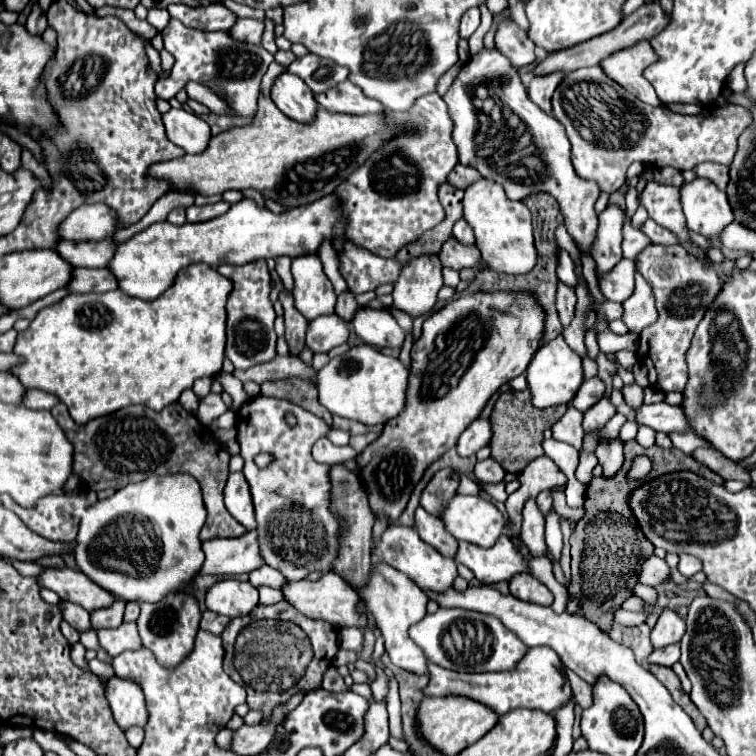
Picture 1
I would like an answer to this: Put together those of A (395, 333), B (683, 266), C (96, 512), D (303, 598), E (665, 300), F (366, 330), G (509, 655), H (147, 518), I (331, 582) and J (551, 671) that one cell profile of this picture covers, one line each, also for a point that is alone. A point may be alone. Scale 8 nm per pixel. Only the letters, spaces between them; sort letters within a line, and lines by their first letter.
A F
B E
C H
D I
G
J

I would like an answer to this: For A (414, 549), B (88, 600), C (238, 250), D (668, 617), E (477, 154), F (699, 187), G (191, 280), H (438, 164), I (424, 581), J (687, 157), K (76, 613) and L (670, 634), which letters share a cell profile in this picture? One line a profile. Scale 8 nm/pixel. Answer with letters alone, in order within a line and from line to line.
A I
B
C
D L
E
F
G
H
J
K

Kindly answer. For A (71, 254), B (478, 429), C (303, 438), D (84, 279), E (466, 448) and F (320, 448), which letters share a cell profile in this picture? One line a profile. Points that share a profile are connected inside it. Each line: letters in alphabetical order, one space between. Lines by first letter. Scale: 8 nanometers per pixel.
A
B E
C
D
F

